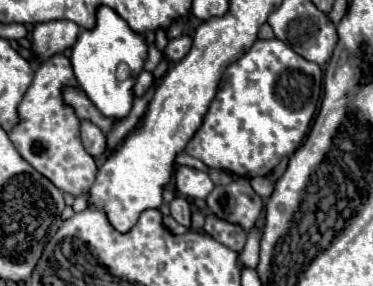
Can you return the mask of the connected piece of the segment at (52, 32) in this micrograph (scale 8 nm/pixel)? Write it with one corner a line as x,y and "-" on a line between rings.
51,20
37,24
33,30
33,52
37,62
45,62
53,54
65,52
75,44
79,26
71,20

